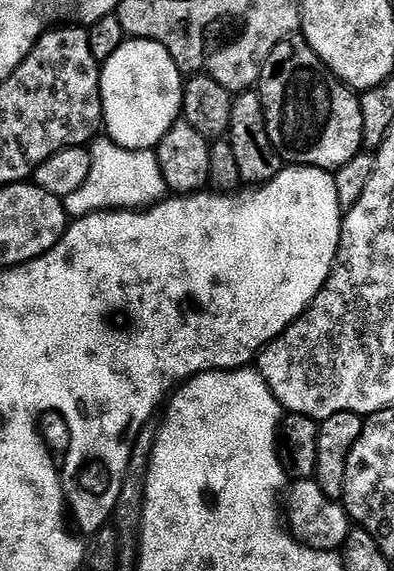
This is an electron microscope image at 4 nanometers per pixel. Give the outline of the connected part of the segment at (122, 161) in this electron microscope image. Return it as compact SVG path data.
M99 136L90 143L91 167L85 184L77 188L63 206L72 219L98 214L100 210L133 210L150 208L162 201L168 193L167 184L158 166L158 156L149 150L126 150L106 136Z

